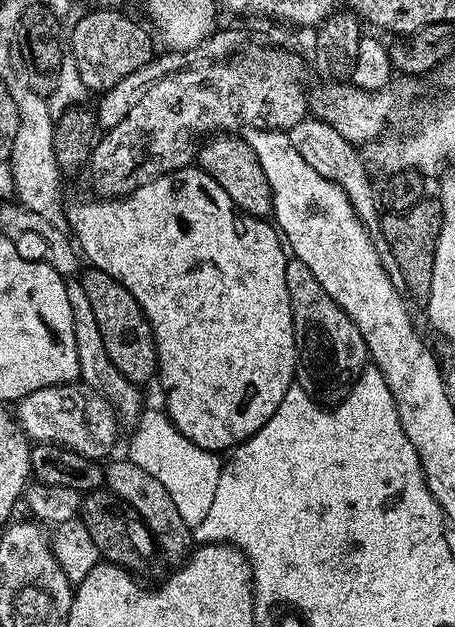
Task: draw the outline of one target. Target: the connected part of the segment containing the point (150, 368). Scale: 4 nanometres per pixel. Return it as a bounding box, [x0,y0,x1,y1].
[79,266,157,386]

